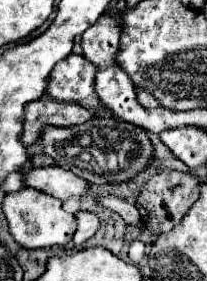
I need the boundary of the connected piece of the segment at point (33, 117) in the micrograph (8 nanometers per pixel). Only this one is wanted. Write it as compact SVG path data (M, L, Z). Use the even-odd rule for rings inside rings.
M42 100L30 102L24 110L24 128L22 139L24 145L32 145L38 140L42 127L54 125L54 127L72 127L80 125L84 121L92 119L92 113L84 107L78 107L74 103L64 103L56 100Z

